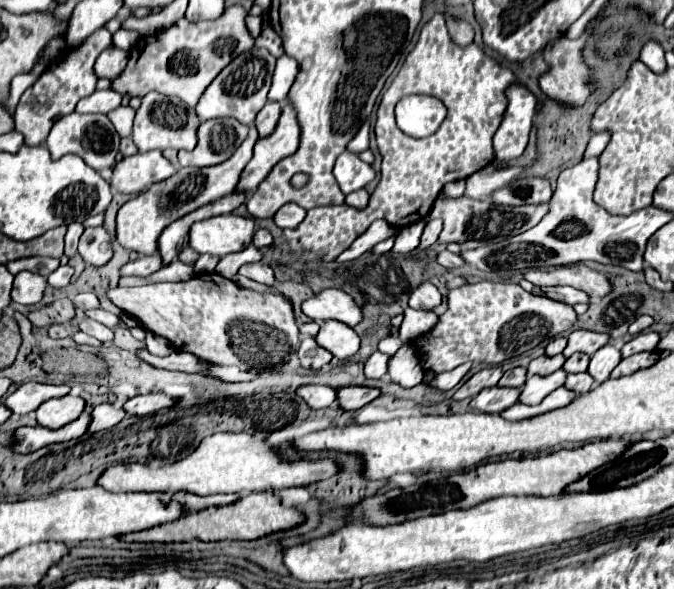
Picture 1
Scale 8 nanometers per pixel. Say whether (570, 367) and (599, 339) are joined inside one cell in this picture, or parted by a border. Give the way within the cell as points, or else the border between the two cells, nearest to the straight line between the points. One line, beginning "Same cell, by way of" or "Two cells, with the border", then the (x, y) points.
Two cells, with the border (567, 358), (571, 357), (571, 355), (574, 355), (578, 352), (586, 353), (590, 356)

